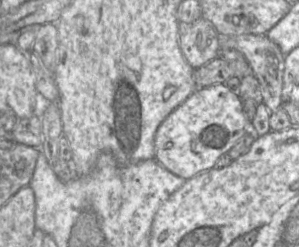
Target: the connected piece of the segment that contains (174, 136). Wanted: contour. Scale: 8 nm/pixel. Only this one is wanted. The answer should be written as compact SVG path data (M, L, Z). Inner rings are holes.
M225 84L199 88L157 128L155 159L172 173L187 180L202 170L214 167L217 159L250 131L251 122L245 117L242 100L236 93Z

